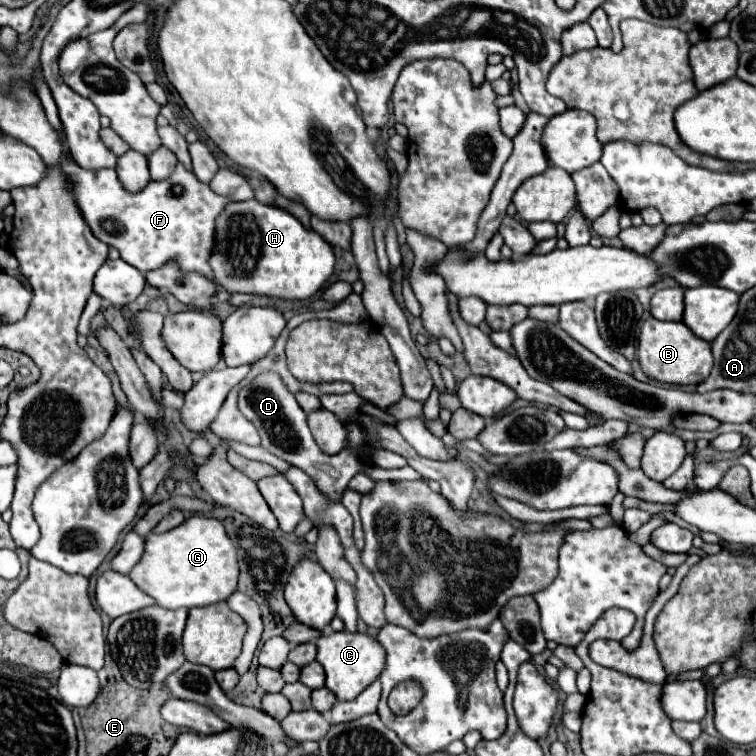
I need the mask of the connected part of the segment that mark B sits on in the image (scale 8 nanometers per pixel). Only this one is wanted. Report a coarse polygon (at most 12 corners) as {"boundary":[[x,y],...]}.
{"boundary":[[648,317],[642,371],[670,385],[698,385],[712,371],[710,343],[682,321]]}

